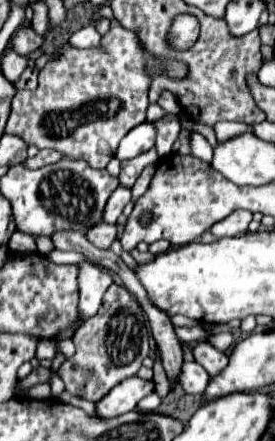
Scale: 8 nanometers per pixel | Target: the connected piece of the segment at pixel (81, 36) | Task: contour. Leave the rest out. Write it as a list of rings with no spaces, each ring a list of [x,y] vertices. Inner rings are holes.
[[[84,26],[70,36],[70,44],[76,48],[92,48],[92,46],[100,44],[100,38],[102,36],[98,34],[98,30],[94,26]]]

